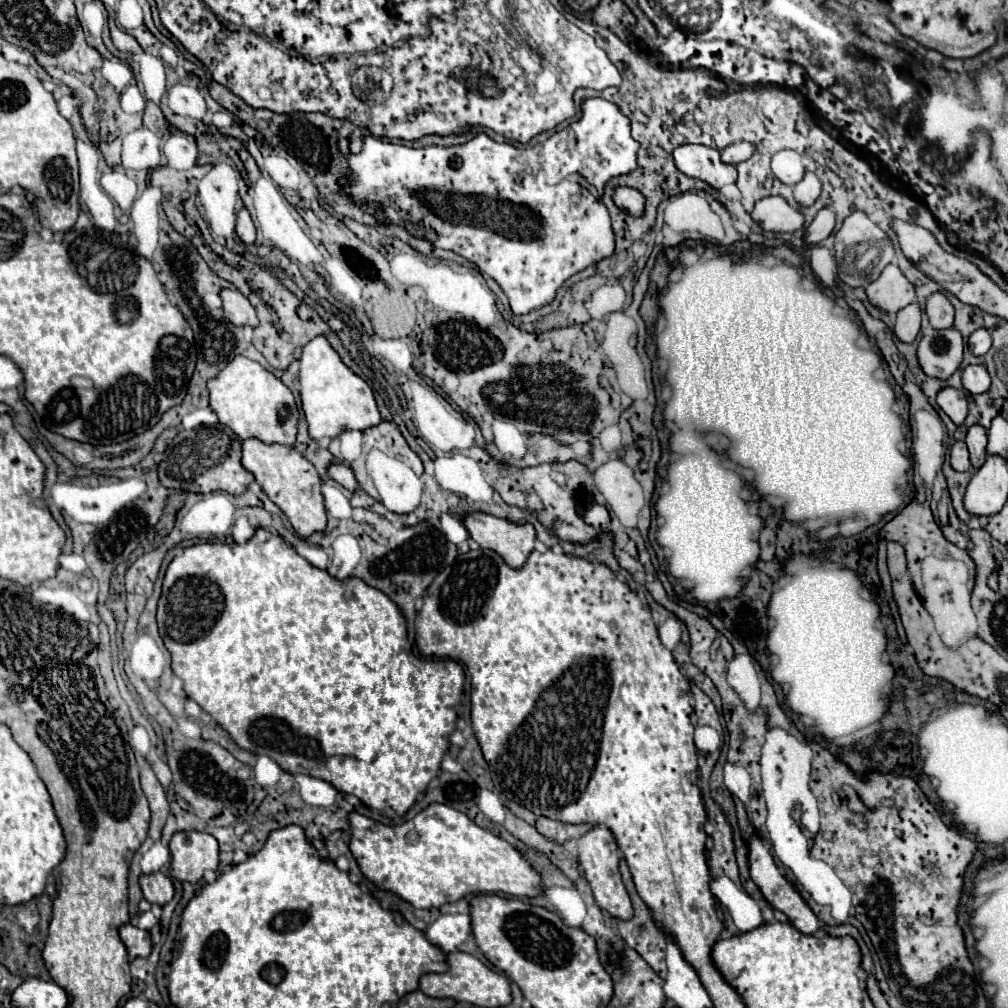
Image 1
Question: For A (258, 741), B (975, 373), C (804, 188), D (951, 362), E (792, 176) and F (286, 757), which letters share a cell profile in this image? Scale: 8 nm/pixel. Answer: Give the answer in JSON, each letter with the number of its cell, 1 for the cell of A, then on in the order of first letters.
{"A":1,"B":2,"C":3,"D":4,"E":5,"F":1}

